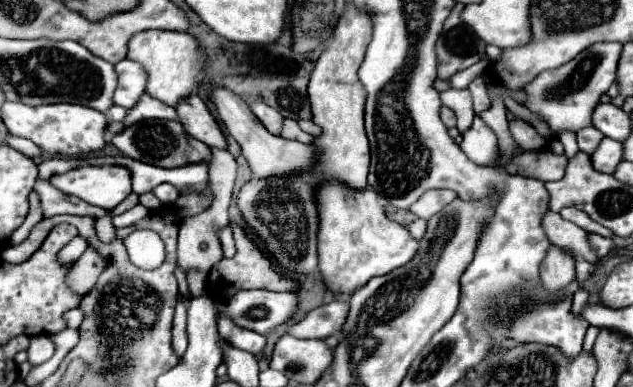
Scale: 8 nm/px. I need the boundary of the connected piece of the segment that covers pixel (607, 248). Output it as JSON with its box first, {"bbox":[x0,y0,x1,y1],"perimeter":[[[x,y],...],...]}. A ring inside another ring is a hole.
{"bbox":[590,235,614,257],"perimeter":[[[590,235],[590,245],[592,249],[600,255],[600,257],[606,257],[612,249],[614,249],[614,241],[612,239],[606,239],[606,237],[600,237],[600,235]]]}

